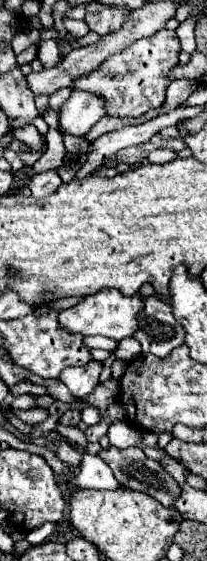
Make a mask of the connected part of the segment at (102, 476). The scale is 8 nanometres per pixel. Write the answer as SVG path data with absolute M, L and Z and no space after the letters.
M84 453L80 463L80 473L72 479L72 483L66 487L68 491L78 489L114 489L120 487L120 483L114 479L114 474L110 467L96 455Z

